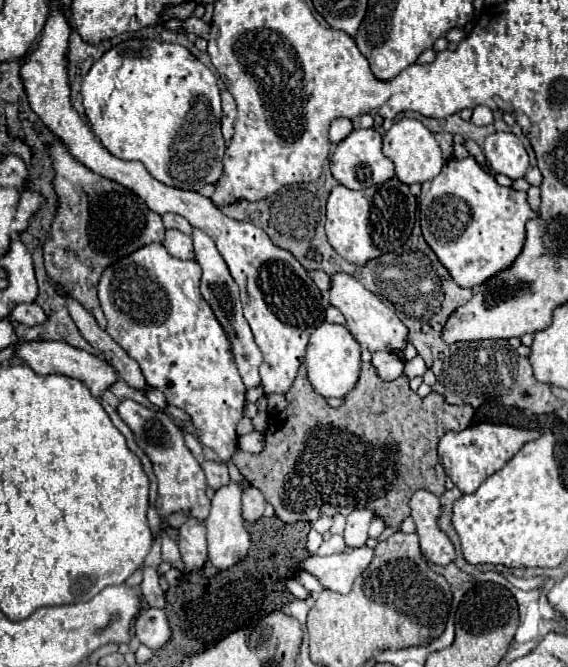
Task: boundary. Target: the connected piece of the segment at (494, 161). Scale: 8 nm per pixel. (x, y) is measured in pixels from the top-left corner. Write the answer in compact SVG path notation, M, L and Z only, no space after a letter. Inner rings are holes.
M494 132L486 136L484 154L494 174L504 174L518 180L528 170L528 152L512 132Z

